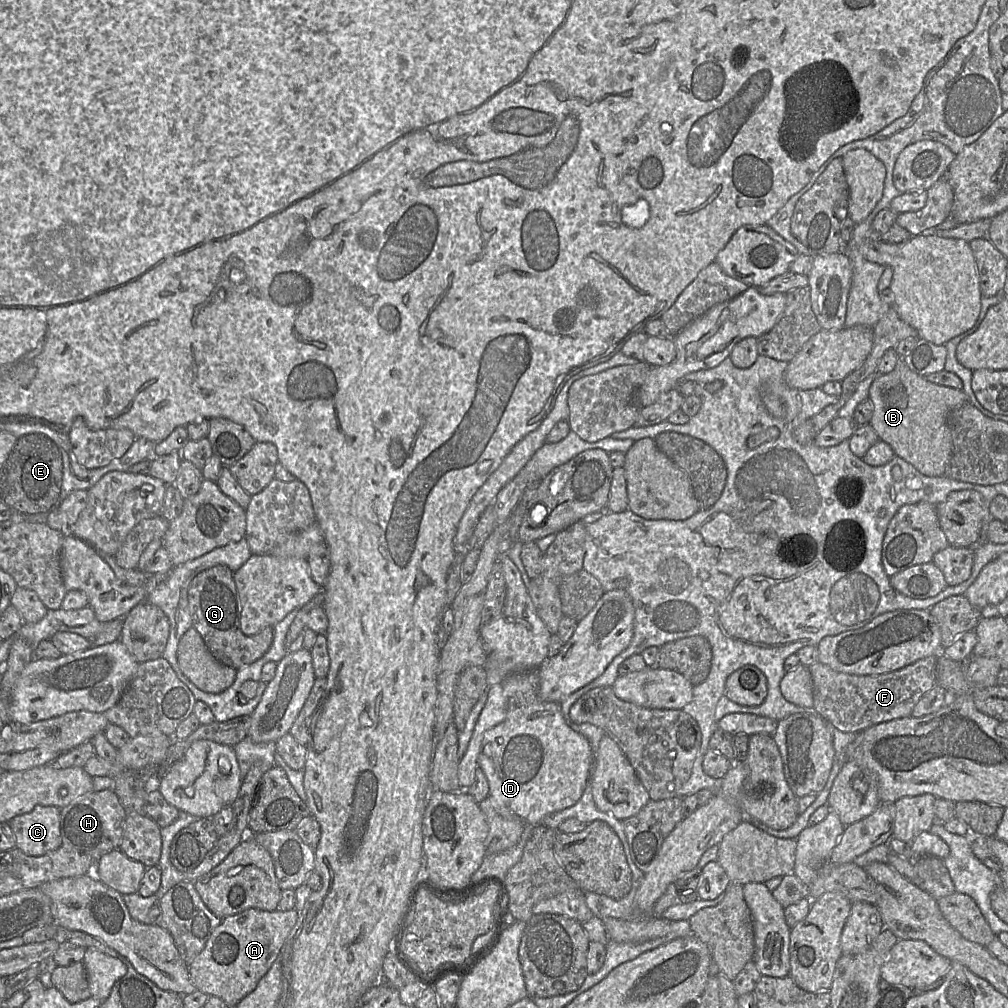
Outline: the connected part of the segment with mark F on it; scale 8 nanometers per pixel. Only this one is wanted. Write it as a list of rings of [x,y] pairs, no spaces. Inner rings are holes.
[[[939,654],[917,660],[899,670],[880,675],[853,675],[816,662],[808,667],[813,683],[813,708],[842,732],[859,733],[882,722],[910,717],[921,697],[936,684]]]

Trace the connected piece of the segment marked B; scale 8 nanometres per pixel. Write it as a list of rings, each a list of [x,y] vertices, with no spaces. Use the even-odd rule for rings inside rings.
[[[899,357],[893,371],[888,374],[876,375],[869,389],[868,400],[873,406],[869,424],[879,439],[892,447],[895,455],[913,465],[923,475],[944,475],[952,456],[952,431],[948,417],[952,410],[969,401],[969,397],[963,389],[932,383],[925,377],[913,372]]]

